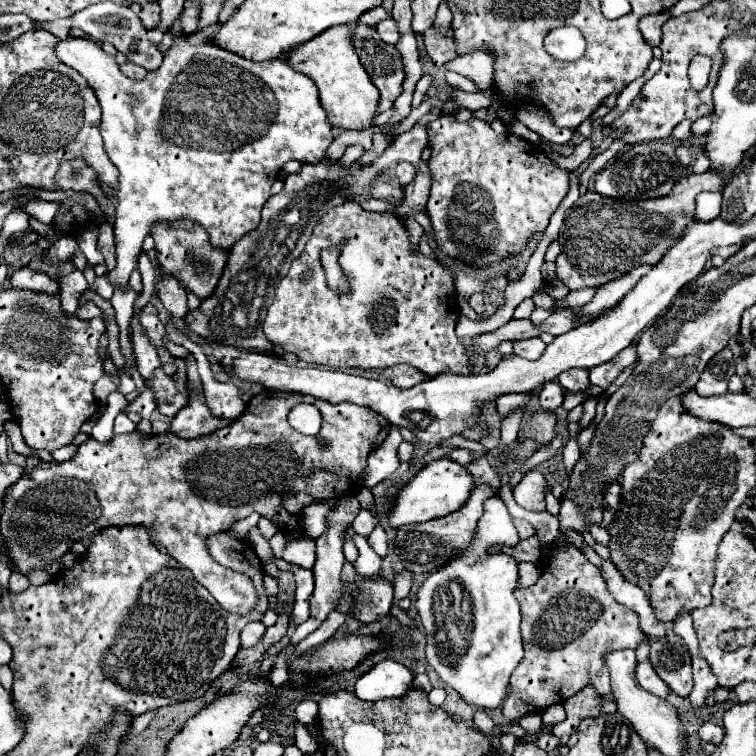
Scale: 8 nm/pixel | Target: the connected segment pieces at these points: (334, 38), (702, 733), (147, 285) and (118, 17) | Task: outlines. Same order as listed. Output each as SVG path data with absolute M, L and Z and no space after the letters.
M348 24L326 28L326 32L314 36L312 40L290 48L284 54L284 60L300 74L308 76L320 90L322 108L328 114L328 122L344 130L366 130L370 128L372 118L378 108L378 88L374 88L366 70L360 64L360 58L352 44L352 30Z
M706 722L706 724L702 724L702 728L698 730L698 736L700 736L700 740L712 742L712 744L718 746L718 744L722 742L724 730L722 730L722 726L716 726L716 724L712 724L712 722Z
M140 252L138 268L140 268L140 274L142 274L144 290L142 290L142 294L138 296L138 300L134 302L133 316L140 312L140 308L142 308L144 304L148 304L148 302L150 302L150 296L152 296L152 294L154 294L154 290L156 290L156 288L154 288L154 278L156 278L156 274L158 274L158 270L156 270L154 262L146 256L146 252Z
M102 2L102 4L94 4L90 8L84 8L82 12L72 16L72 22L76 28L80 28L80 32L96 42L110 42L118 52L126 54L130 62L146 68L148 72L156 70L162 64L162 54L158 52L158 48L154 44L148 42L146 36L146 28L142 28L142 22L138 20L138 16L128 8L128 6L118 6L114 2Z

